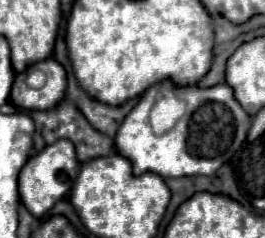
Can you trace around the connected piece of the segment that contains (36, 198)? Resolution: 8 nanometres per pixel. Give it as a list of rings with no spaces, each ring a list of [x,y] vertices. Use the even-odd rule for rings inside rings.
[[[59,139],[53,145],[39,151],[35,157],[31,157],[19,175],[19,195],[23,205],[29,209],[29,213],[37,219],[47,215],[51,207],[69,195],[69,187],[73,187],[73,179],[77,179],[79,161],[75,157],[75,147],[67,139]]]

